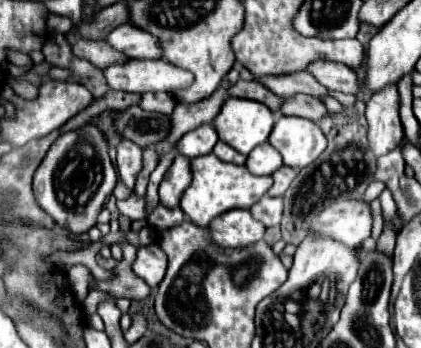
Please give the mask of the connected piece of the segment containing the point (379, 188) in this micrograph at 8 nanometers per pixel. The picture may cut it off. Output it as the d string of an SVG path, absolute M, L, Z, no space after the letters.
M381 181L371 182L365 191L364 202L370 204L380 196L385 187L385 184Z

